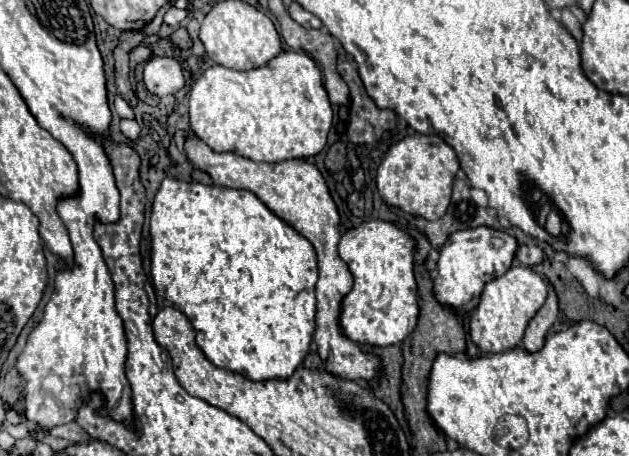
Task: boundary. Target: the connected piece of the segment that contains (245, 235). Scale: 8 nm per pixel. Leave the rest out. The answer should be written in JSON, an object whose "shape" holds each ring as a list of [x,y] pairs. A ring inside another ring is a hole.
{"shape":[[[165,178],[159,186],[159,192],[153,200],[151,210],[151,280],[155,292],[169,300],[177,310],[181,310],[193,330],[195,330],[195,342],[201,348],[201,352],[207,356],[209,362],[213,362],[217,368],[237,372],[253,382],[261,380],[287,380],[297,366],[303,362],[305,354],[309,352],[313,332],[315,332],[315,312],[317,312],[317,300],[315,300],[315,284],[317,284],[317,254],[309,240],[305,240],[301,234],[297,234],[289,224],[279,220],[253,192],[249,190],[231,190],[231,188],[217,188],[217,186],[205,186],[199,182],[179,182],[175,178]]]}

